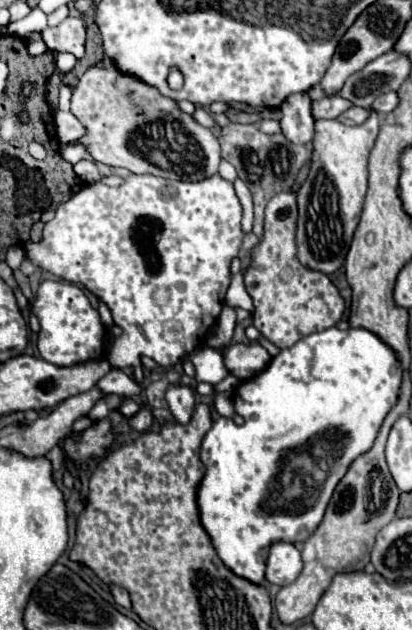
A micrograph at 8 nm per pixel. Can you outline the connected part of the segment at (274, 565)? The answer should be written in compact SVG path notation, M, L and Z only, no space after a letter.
M273 543L267 557L265 577L273 585L293 583L303 569L301 553L293 543Z

